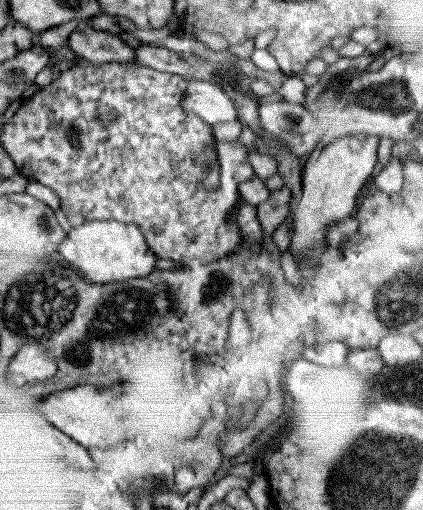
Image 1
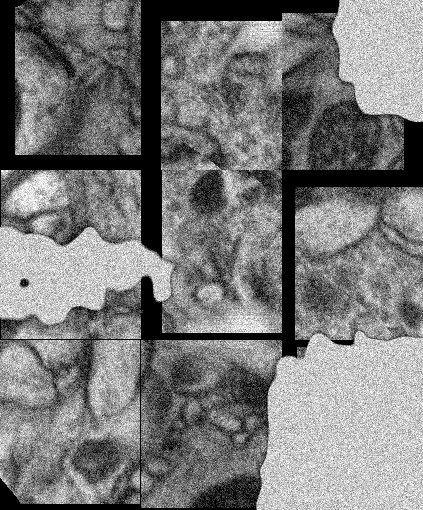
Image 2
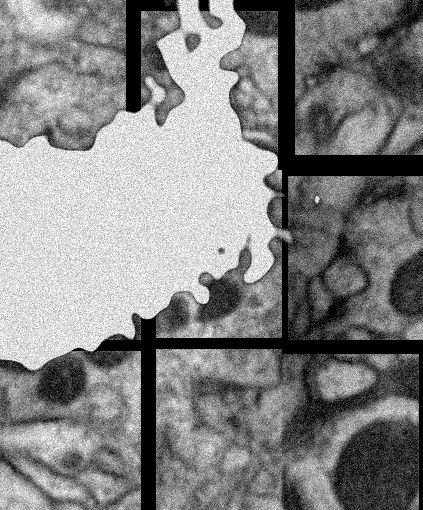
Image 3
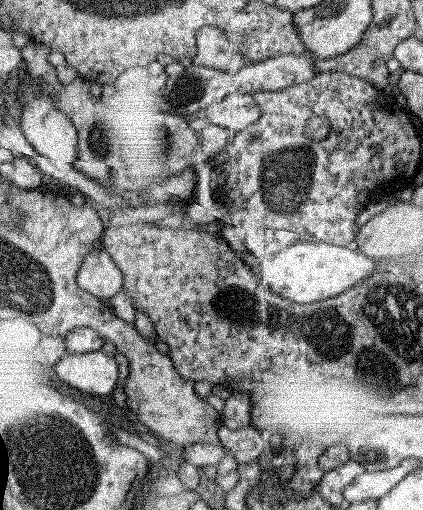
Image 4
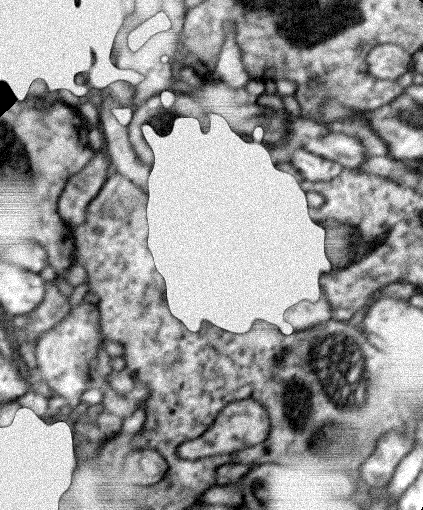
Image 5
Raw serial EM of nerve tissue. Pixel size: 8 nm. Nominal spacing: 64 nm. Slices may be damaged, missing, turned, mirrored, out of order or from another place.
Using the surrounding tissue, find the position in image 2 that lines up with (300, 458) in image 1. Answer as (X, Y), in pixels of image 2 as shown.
(50, 102)

